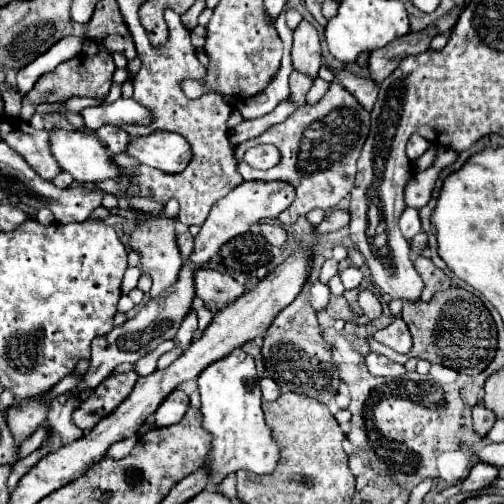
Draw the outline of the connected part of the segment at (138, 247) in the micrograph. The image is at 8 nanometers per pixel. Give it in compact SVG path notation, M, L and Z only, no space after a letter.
M137 211L137 221L135 221L135 229L131 233L129 245L133 251L139 253L139 269L141 273L149 275L153 285L149 291L149 297L155 299L155 295L161 295L161 291L165 291L167 287L171 287L171 283L175 283L177 275L179 275L179 267L183 265L183 257L179 253L177 247L177 235L175 235L175 219L167 219L167 217L159 217L159 219L151 219L145 221L143 213Z

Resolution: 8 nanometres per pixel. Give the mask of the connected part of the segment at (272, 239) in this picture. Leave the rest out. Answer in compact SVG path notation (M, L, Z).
M263 223L259 225L261 227L261 235L271 243L271 245L277 245L277 247L283 247L285 241L287 241L287 233L283 227L277 227L277 225L269 225L269 223Z

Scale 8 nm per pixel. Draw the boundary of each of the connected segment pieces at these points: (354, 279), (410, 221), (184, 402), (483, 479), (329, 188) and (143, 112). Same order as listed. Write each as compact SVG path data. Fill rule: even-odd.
M349 267L349 269L345 269L345 271L341 273L341 281L343 281L345 289L355 289L355 287L361 285L363 273L361 273L357 267Z
M407 207L401 217L399 217L399 229L405 239L413 239L421 231L421 221L419 221L419 211Z
M173 391L169 395L169 399L165 399L163 405L159 405L159 409L153 415L155 427L169 427L175 425L183 419L185 411L189 409L189 397L183 391Z
M477 463L477 465L471 469L469 477L467 477L463 483L457 483L457 485L449 487L447 491L443 491L437 501L441 503L441 501L445 501L447 497L457 495L457 493L463 493L463 491L479 491L479 489L485 489L485 487L493 485L497 479L499 479L499 467L497 467L497 465Z
M333 81L319 103L315 105L305 103L283 123L239 145L235 149L235 155L239 159L237 169L243 175L243 179L285 181L293 185L297 199L291 203L289 209L285 209L285 217L277 217L283 225L293 225L299 217L307 215L315 207L323 211L337 207L337 203L351 191L357 173L355 163L359 159L367 135L369 135L369 111L365 111L359 105L359 101L339 81ZM261 143L273 143L281 151L281 163L275 165L273 169L257 171L243 161L245 151Z
M123 97L109 105L83 109L81 115L83 115L85 127L89 131L97 131L101 125L121 125L121 123L151 125L153 123L151 109L137 103L135 99L123 99Z

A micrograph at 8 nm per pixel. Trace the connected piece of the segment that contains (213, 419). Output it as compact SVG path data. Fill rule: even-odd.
M235 349L235 353L227 355L227 359L219 359L219 363L211 363L203 375L197 379L199 391L201 391L201 415L203 415L203 429L211 433L211 449L207 459L203 461L203 467L209 471L209 483L219 485L227 475L237 471L249 471L255 475L269 475L275 471L279 463L279 447L271 437L271 429L263 419L261 411L261 389L259 379L255 371L253 357L245 355L241 349Z

